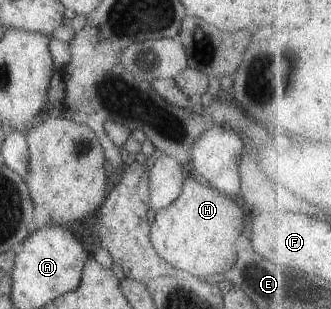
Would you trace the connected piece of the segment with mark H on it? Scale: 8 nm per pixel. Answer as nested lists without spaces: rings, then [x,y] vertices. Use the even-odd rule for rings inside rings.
[[[185,176],[179,197],[155,212],[150,226],[151,245],[171,267],[196,278],[222,274],[233,265],[233,259],[243,244],[246,226],[243,209],[247,208],[237,199],[222,194],[197,176]]]

